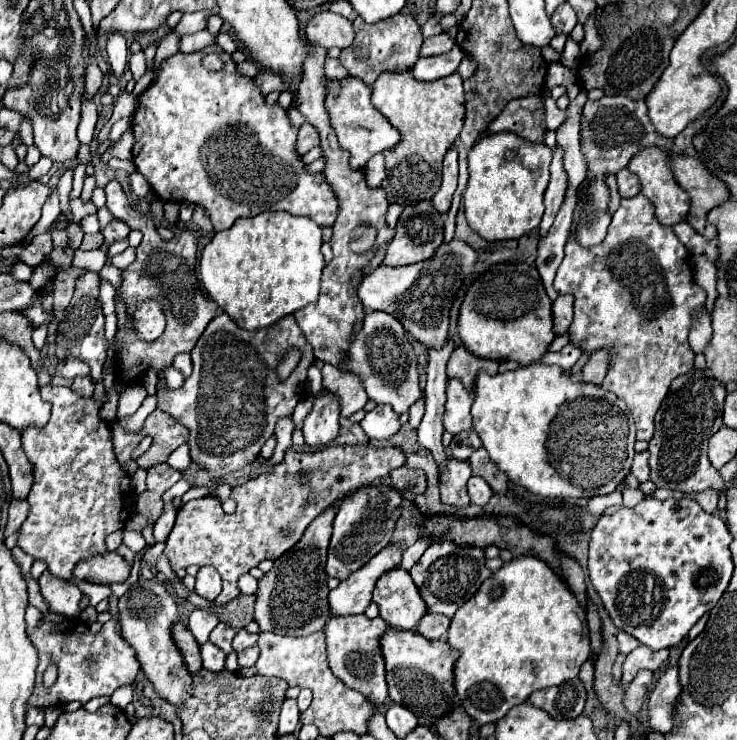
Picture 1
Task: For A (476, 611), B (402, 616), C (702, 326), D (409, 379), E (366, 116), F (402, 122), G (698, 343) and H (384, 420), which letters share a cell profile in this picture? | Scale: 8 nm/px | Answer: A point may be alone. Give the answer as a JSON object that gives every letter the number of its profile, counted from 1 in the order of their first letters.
{"A":1,"B":2,"C":3,"D":4,"E":5,"F":6,"G":3,"H":7}

